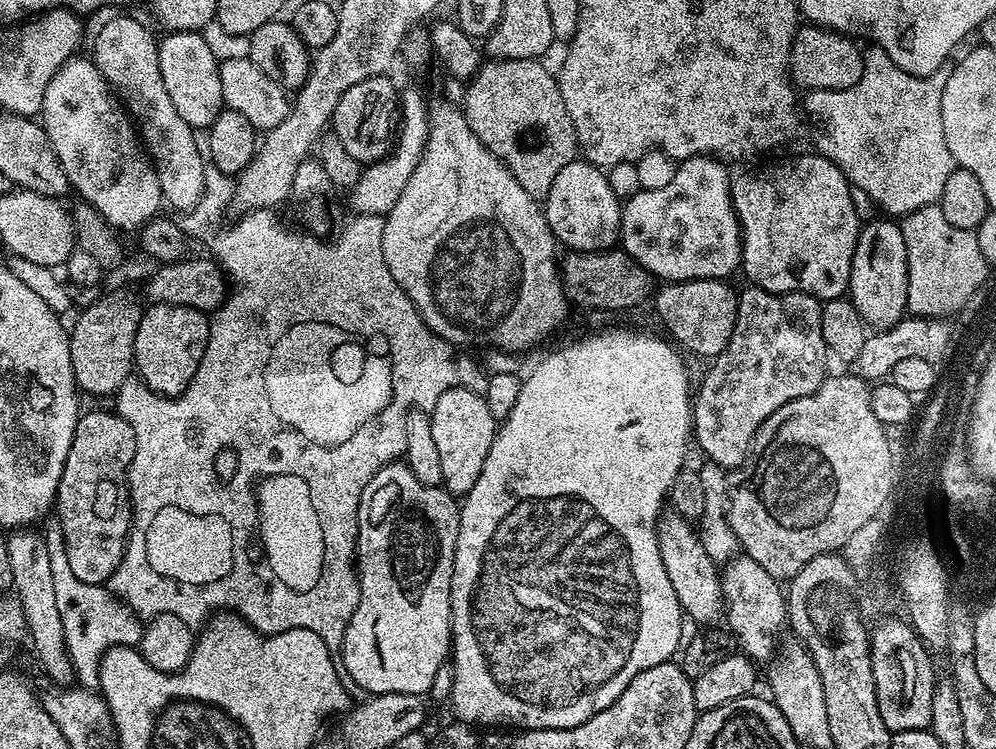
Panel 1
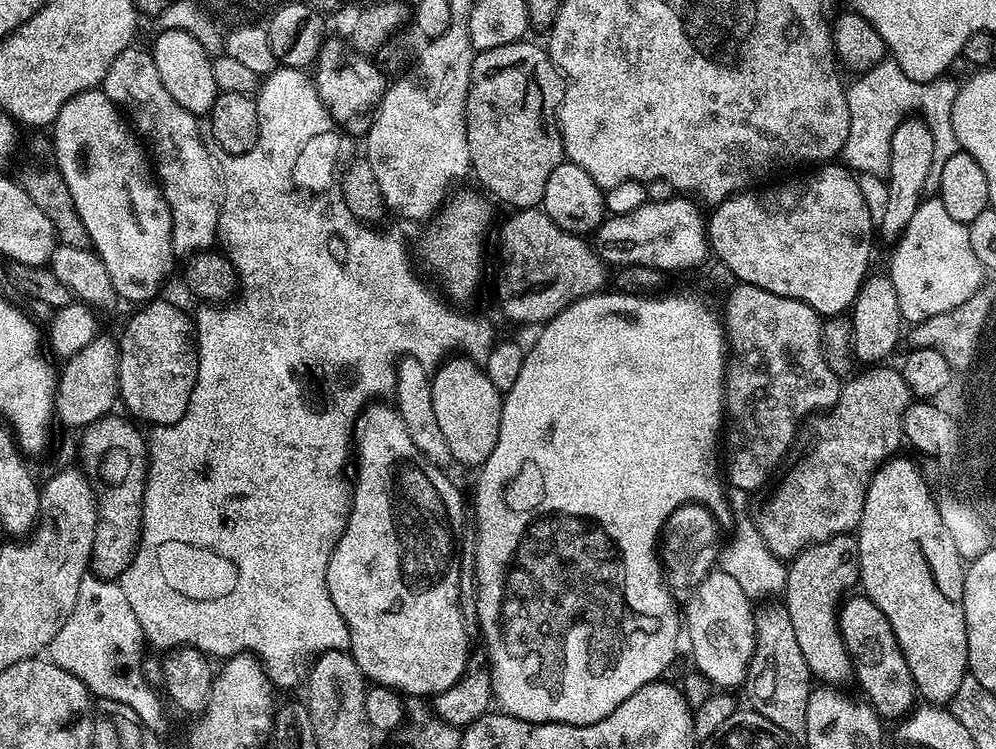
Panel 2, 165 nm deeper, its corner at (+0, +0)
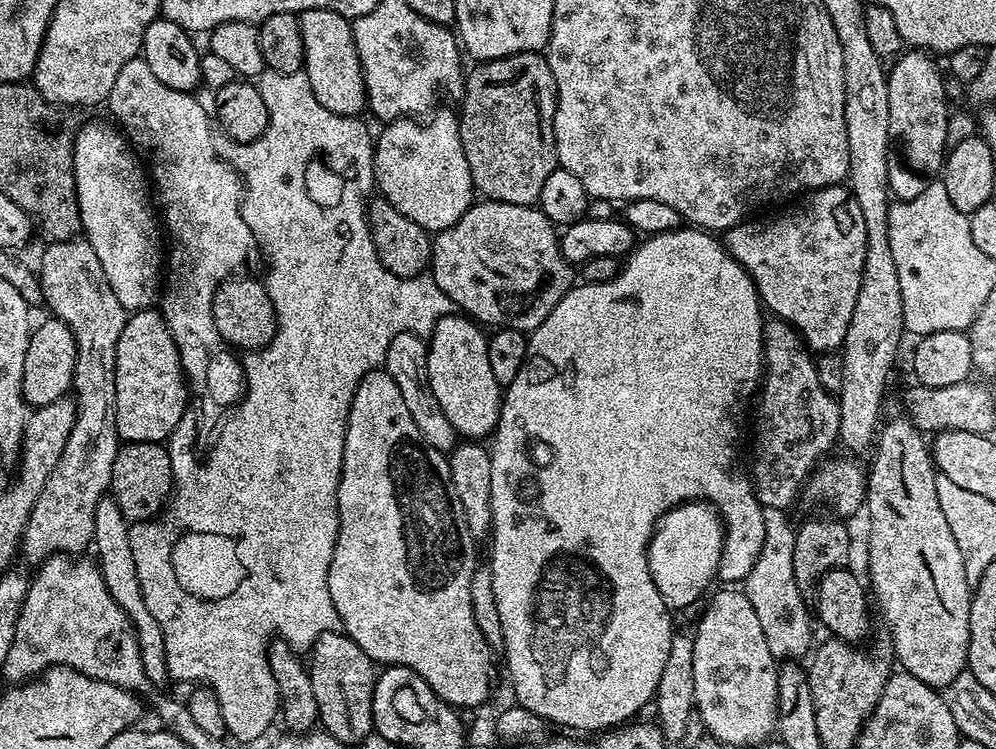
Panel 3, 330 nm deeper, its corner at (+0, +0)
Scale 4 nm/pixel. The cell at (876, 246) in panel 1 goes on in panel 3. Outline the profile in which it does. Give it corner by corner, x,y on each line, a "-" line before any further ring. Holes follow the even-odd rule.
908,50
888,72
890,134
895,155
900,155
897,164
895,161
888,165
888,186
900,202
916,200
918,194
929,191
932,179
941,175
944,166
950,107
944,97
944,76
931,59
935,60
927,51

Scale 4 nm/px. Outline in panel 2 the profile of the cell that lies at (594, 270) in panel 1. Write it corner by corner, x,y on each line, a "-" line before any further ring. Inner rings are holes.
539,207
521,208
511,213
512,217
500,232
500,256
504,265
500,268
500,308
512,320
520,324
543,325
553,320
562,310
587,296
603,293
606,265
600,253
583,235
564,232

